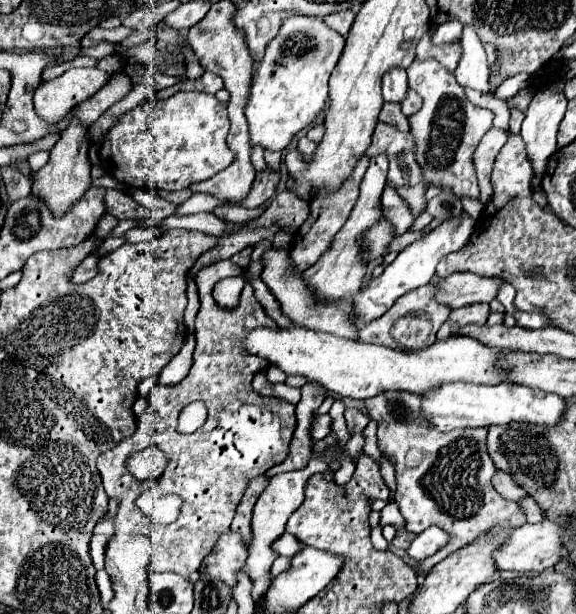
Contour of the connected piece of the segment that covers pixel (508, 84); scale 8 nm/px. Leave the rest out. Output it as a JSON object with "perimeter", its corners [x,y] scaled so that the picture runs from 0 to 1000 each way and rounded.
{"perimeter":[[[903,119],[903,122],[882,125],[882,129],[861,145],[861,155],[865,155],[868,161],[882,161],[882,158],[892,158],[903,145],[913,145],[917,138],[920,138],[920,122]]]}

